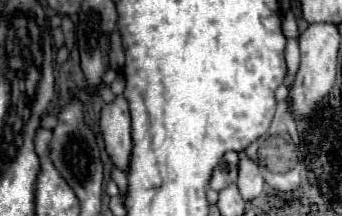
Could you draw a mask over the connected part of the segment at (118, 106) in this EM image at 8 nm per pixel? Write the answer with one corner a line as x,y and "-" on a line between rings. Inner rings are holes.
117,96
113,104
103,106
101,132
113,166
121,168
123,172
129,172
133,138
131,138
131,114
127,100
123,96

